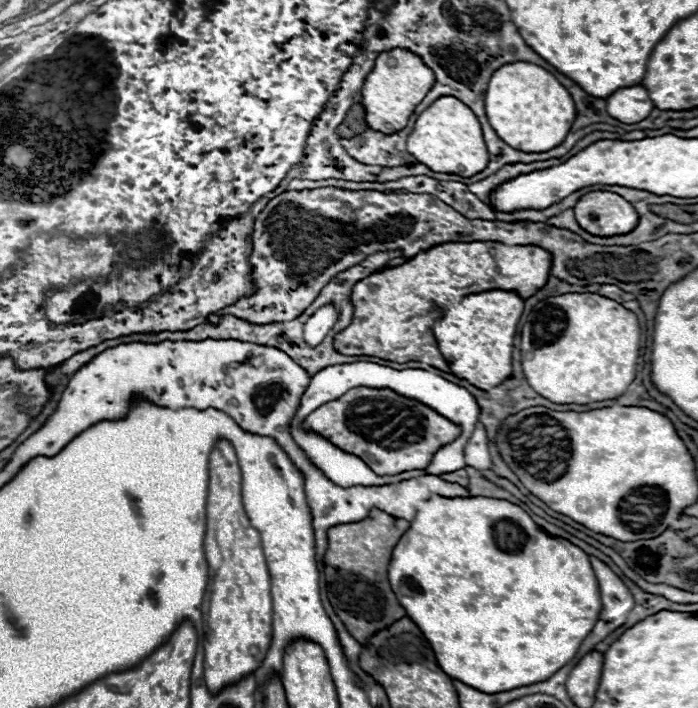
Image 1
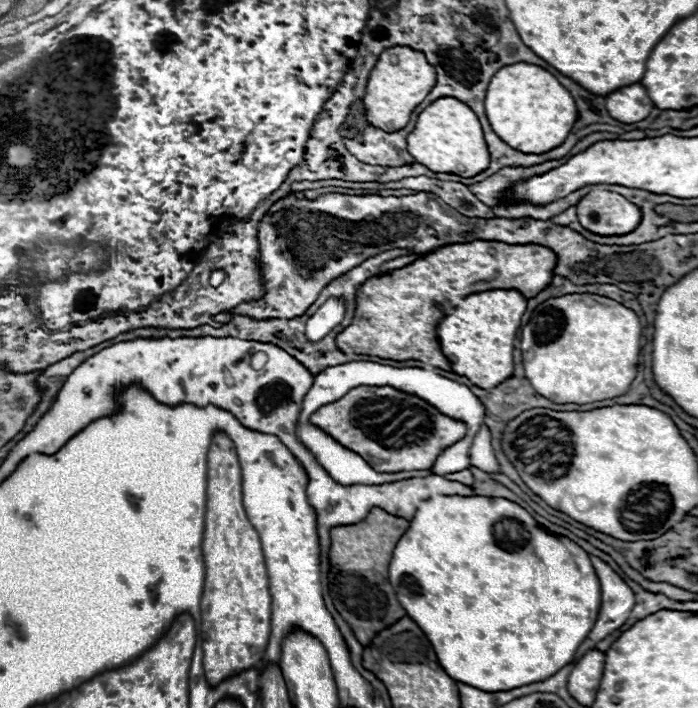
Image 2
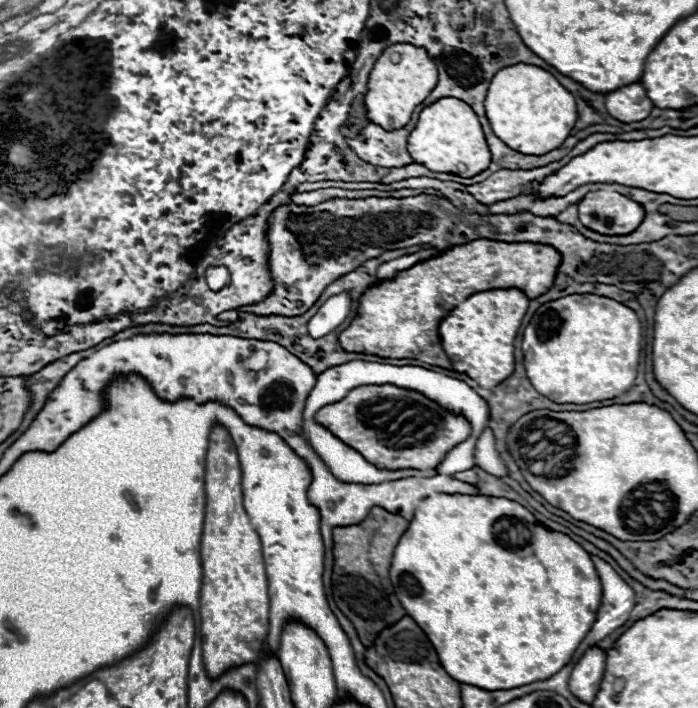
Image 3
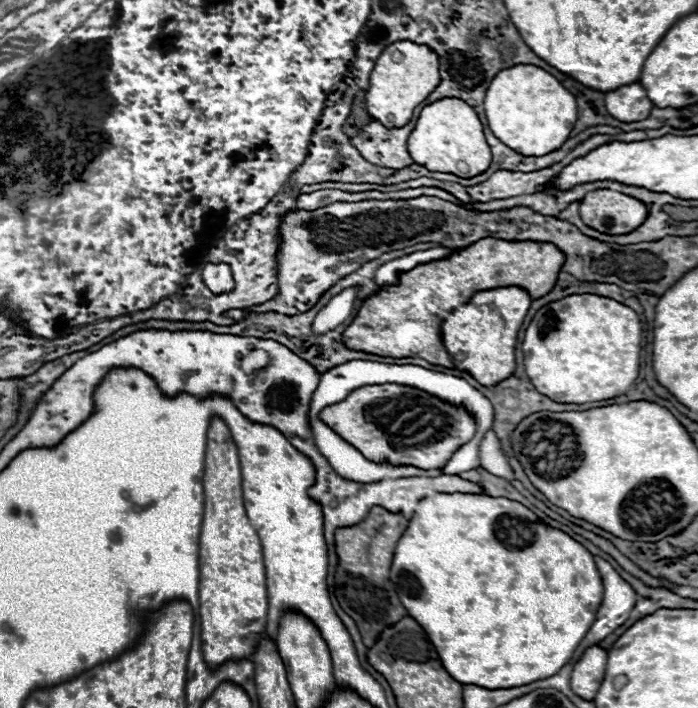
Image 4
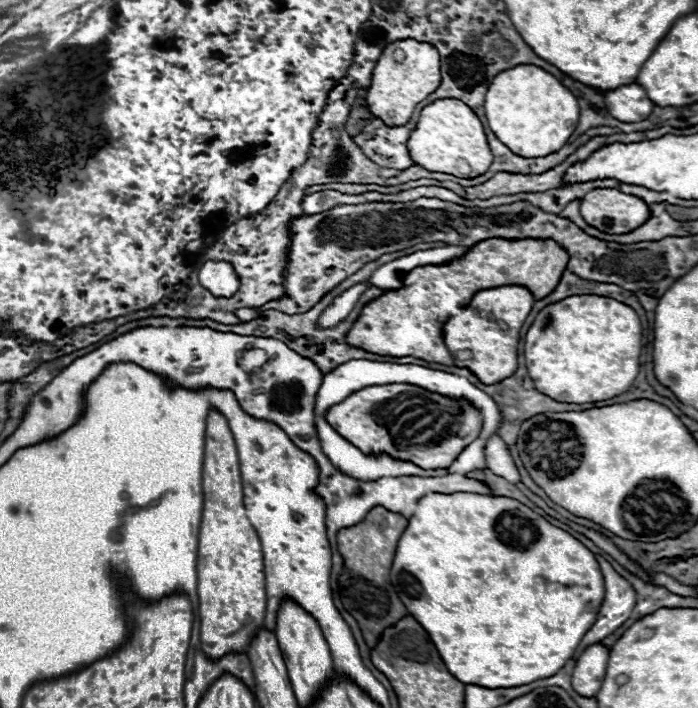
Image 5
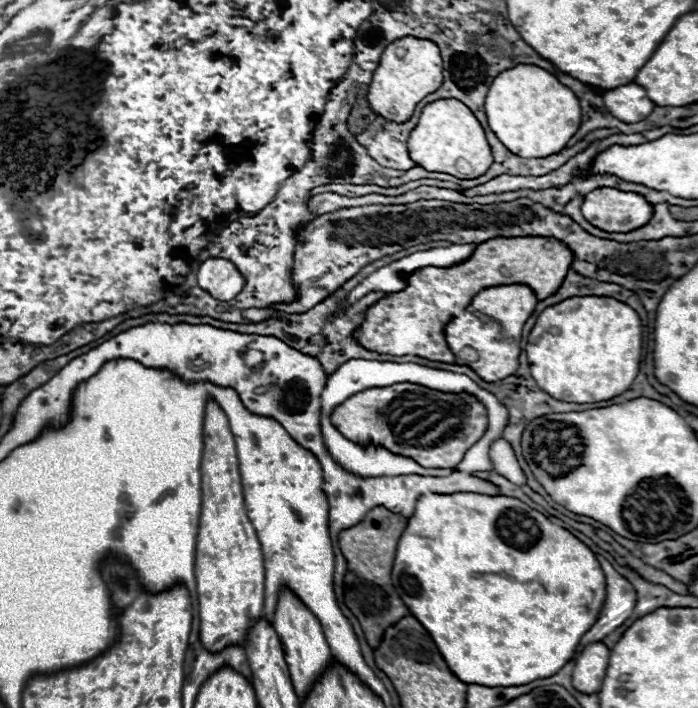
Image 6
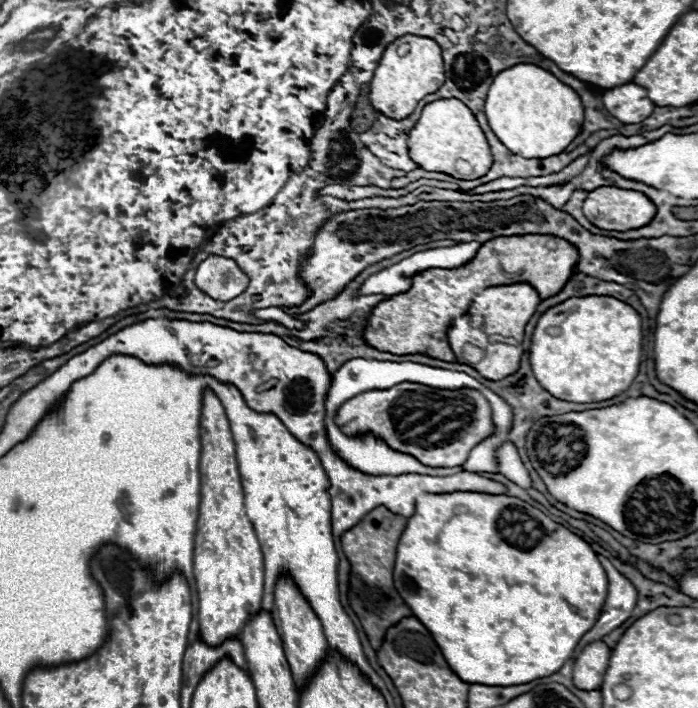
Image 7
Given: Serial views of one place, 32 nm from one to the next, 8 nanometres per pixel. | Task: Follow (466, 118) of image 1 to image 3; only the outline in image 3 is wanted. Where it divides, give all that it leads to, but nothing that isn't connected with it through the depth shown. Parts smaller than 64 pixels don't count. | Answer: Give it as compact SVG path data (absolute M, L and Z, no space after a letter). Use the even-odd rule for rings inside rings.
M440 98L420 112L416 128L408 136L408 152L416 164L422 164L432 172L450 172L462 178L484 172L492 160L476 112L458 98ZM460 162L466 166L464 172L458 170Z

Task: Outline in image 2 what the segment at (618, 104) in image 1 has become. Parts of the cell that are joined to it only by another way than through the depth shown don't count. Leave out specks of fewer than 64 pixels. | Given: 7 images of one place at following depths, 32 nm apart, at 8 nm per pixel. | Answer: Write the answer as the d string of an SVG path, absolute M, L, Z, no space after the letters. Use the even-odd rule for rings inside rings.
M636 84L636 86L624 86L624 90L616 90L608 94L606 108L608 108L608 114L612 114L612 118L624 124L632 124L632 122L644 120L654 108L654 104L648 98L644 86Z

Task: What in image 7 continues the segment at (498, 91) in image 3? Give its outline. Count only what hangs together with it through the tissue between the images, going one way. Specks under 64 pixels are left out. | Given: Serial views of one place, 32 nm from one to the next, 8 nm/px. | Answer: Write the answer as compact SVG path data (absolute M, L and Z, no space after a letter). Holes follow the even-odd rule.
M520 64L496 74L486 96L486 116L504 146L522 158L548 158L564 152L584 122L580 96L540 66Z

